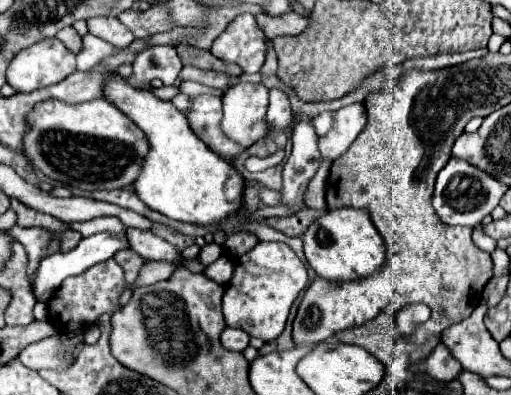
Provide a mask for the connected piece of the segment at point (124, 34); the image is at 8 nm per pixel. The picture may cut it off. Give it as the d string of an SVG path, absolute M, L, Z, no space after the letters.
M118 17L88 19L88 33L112 43L114 47L128 47L134 41L132 31Z

